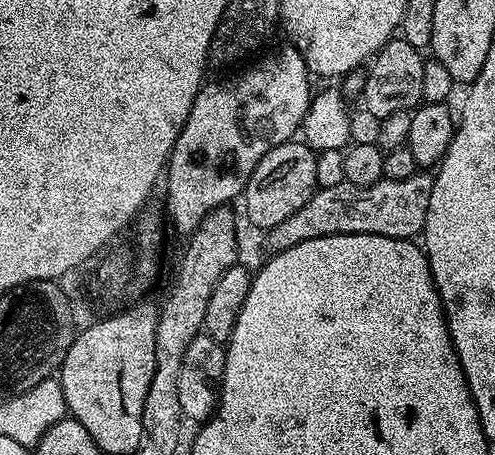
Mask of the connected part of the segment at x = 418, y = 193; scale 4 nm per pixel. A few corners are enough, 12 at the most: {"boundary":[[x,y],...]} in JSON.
{"boundary":[[433,175],[343,180],[267,231],[269,251],[335,234],[415,239]]}

